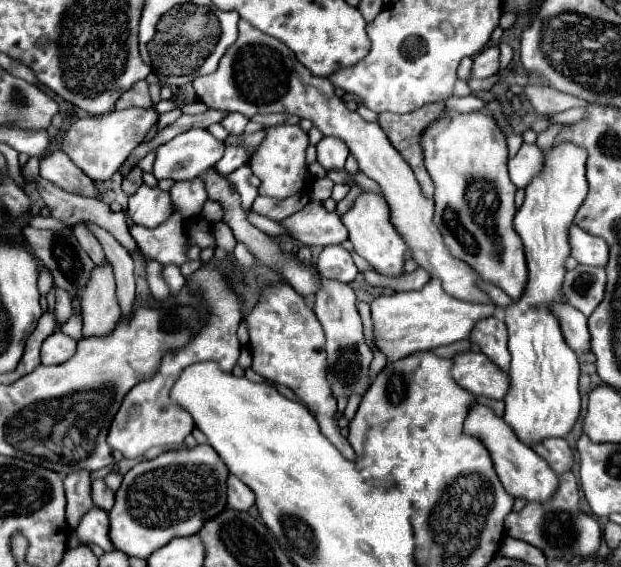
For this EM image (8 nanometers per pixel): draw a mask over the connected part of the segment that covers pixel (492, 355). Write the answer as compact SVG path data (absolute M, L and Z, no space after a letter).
M497 316L479 320L469 334L469 342L477 344L481 348L481 352L491 362L495 362L499 368L503 368L503 370L509 368L511 356L507 350L507 326Z

